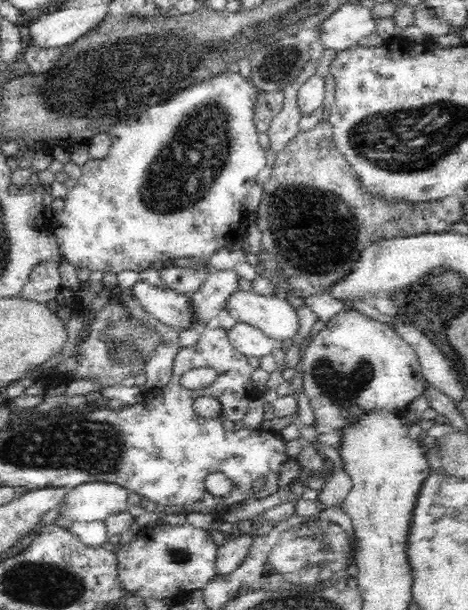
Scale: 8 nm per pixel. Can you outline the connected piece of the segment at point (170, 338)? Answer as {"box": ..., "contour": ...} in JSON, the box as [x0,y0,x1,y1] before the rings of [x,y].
{"box":[144,330,177,388],"contour":[[[177,330],[165,332],[165,344],[153,354],[151,360],[144,366],[147,377],[146,387],[163,388],[172,377],[174,356],[177,353]]]}

